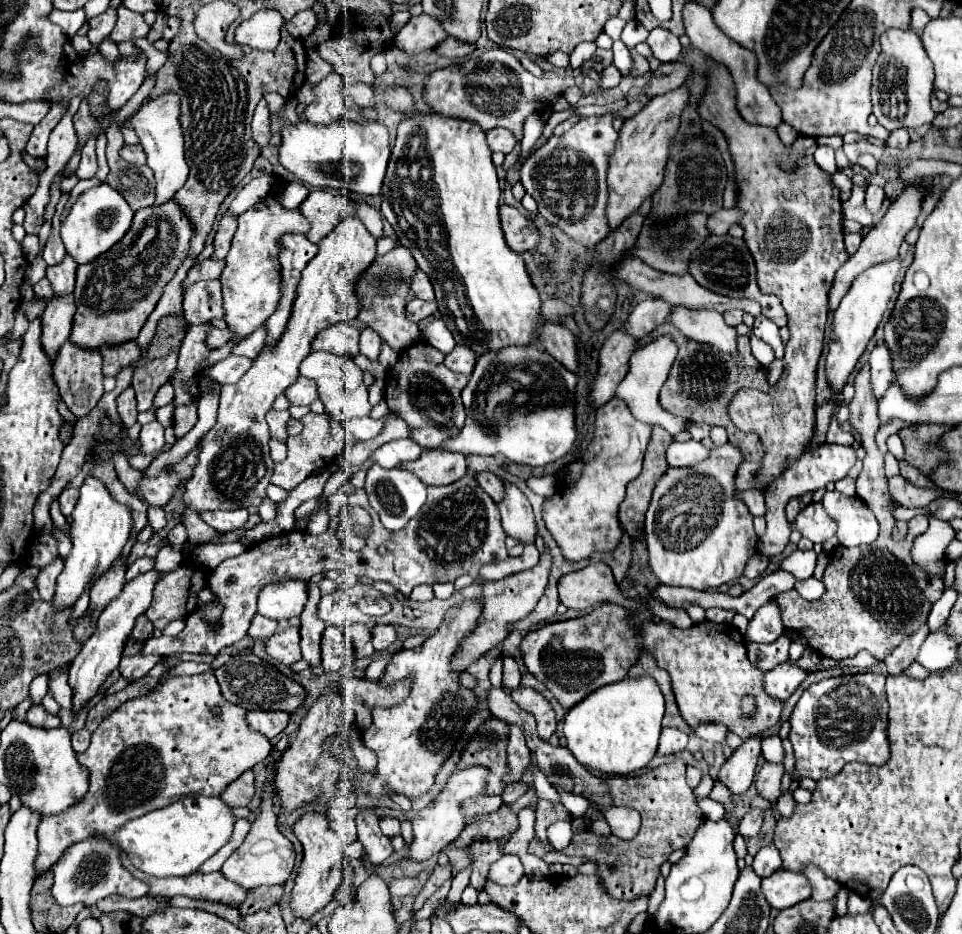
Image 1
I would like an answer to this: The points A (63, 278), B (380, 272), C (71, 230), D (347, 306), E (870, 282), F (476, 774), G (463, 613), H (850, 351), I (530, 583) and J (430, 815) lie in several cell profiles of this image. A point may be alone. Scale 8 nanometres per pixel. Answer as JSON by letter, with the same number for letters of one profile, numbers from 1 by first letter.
{"A":1,"B":2,"C":3,"D":4,"E":5,"F":6,"G":7,"H":5,"I":8,"J":6}

